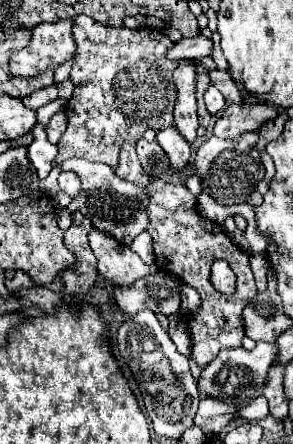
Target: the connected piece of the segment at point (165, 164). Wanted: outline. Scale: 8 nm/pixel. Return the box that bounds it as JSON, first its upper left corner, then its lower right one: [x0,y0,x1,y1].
[137,138,175,184]

